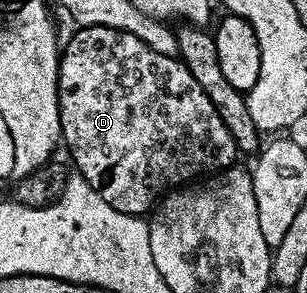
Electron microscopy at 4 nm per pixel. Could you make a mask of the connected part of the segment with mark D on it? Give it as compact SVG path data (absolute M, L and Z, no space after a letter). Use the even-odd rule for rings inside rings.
M78 27L75 32L67 43L65 40L58 60L58 112L63 128L61 142L70 150L70 155L78 166L75 167L77 174L86 179L88 185L92 185L92 189L96 189L96 193L100 193L100 197L104 197L104 201L112 205L112 209L125 215L145 216L163 195L197 180L194 179L197 175L210 177L225 168L235 166L237 159L234 158L239 158L240 152L236 141L232 141L232 133L228 133L228 125L224 125L220 113L216 113L216 105L208 101L208 93L200 89L196 77L188 73L180 58L156 53L156 49L148 49L148 45L140 41L140 37L132 37L132 33L124 33L111 27Z

